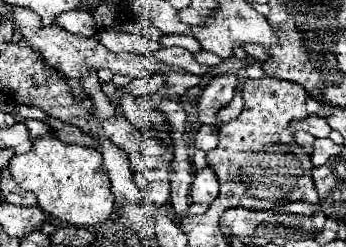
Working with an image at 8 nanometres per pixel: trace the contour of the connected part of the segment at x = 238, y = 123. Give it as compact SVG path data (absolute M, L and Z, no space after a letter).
M263 76L259 80L247 80L243 86L243 110L231 120L227 126L219 128L219 146L217 154L241 154L241 162L249 158L249 162L273 162L281 150L285 150L285 142L293 142L293 134L289 132L291 120L307 118L305 110L307 92L289 80L277 76Z

